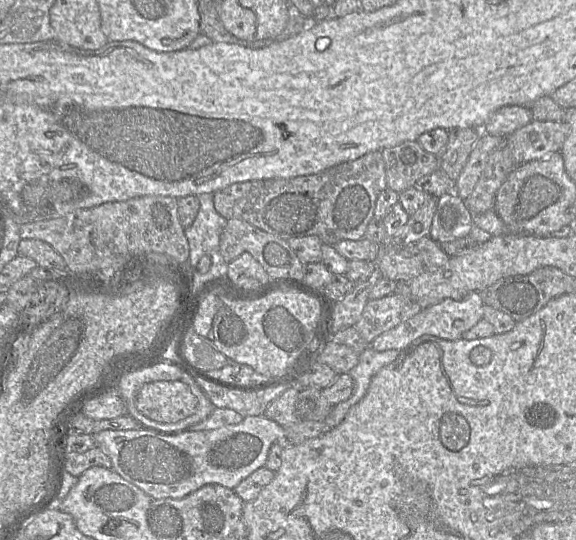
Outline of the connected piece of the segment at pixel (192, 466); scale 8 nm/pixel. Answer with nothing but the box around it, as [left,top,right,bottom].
[93,416,284,499]

